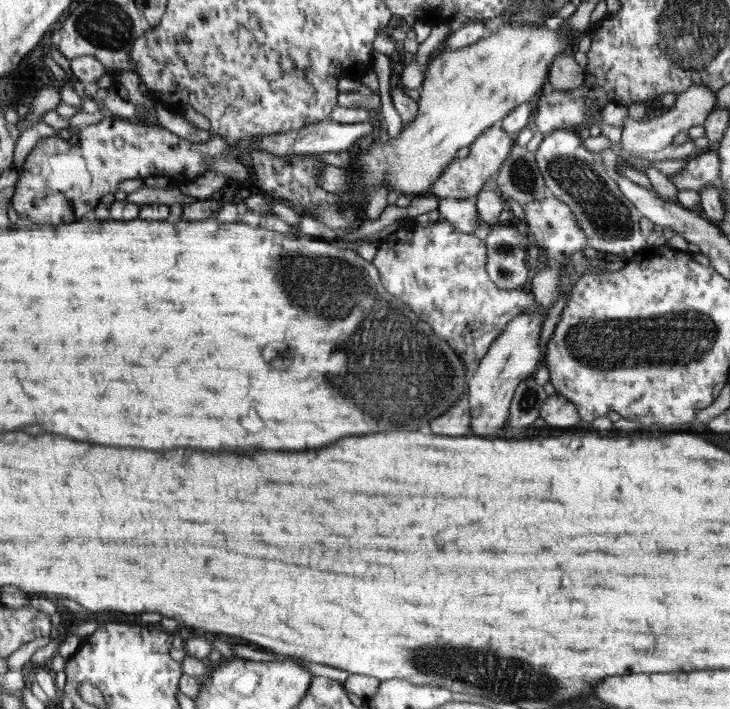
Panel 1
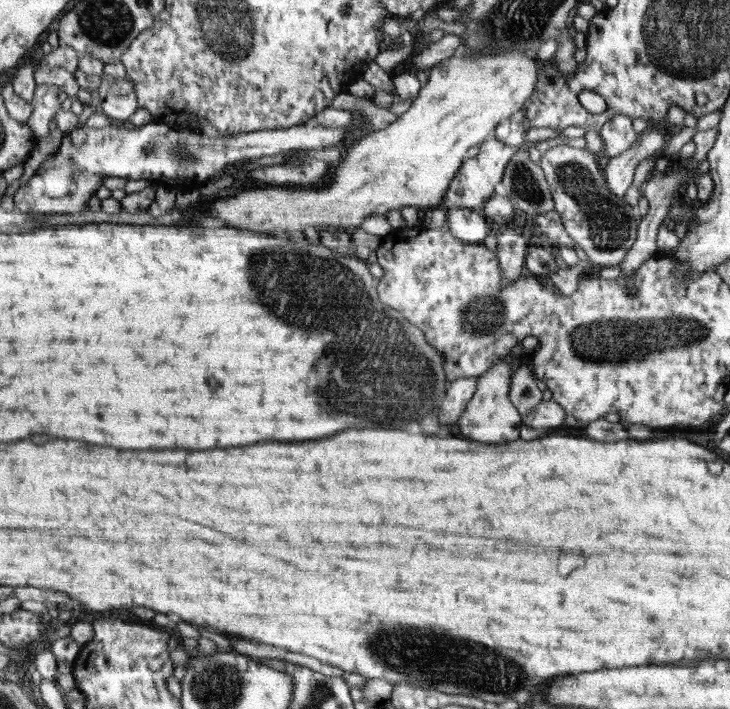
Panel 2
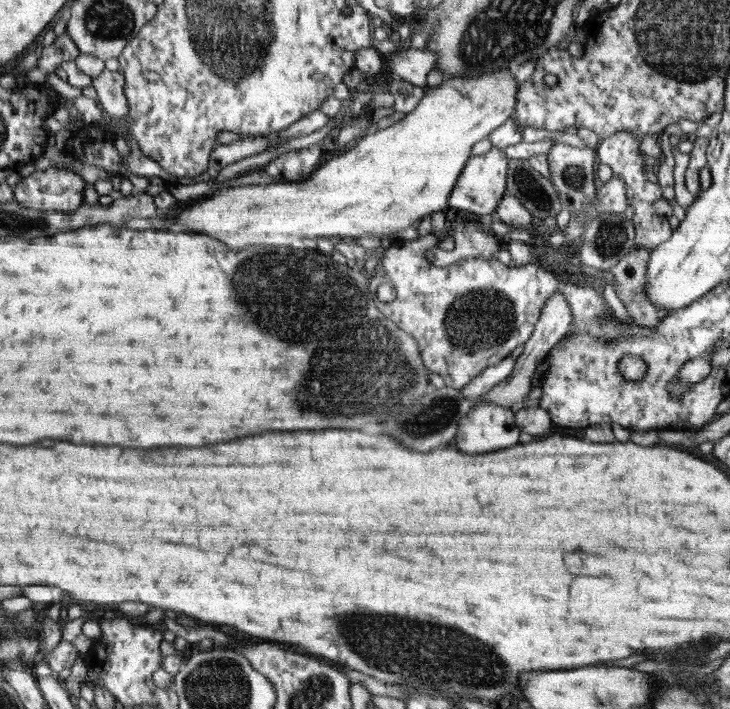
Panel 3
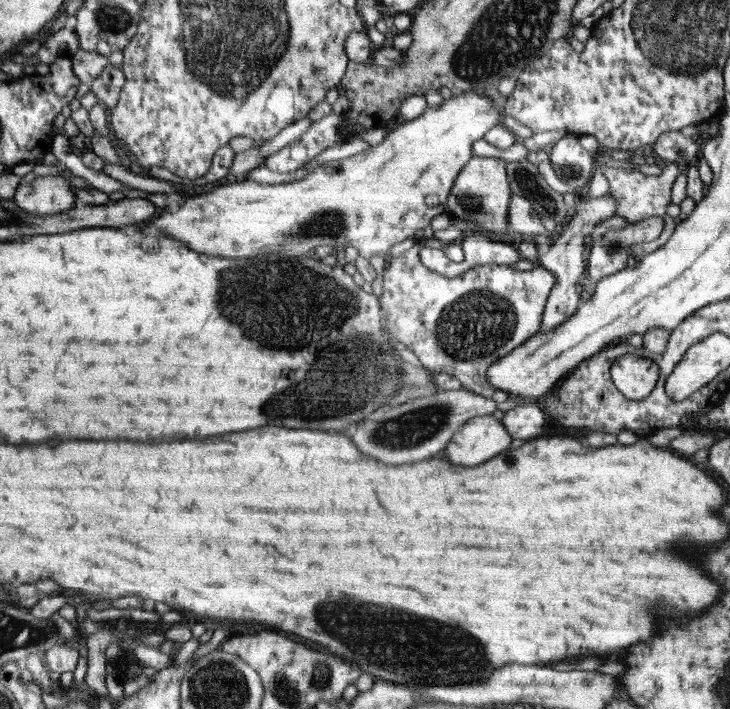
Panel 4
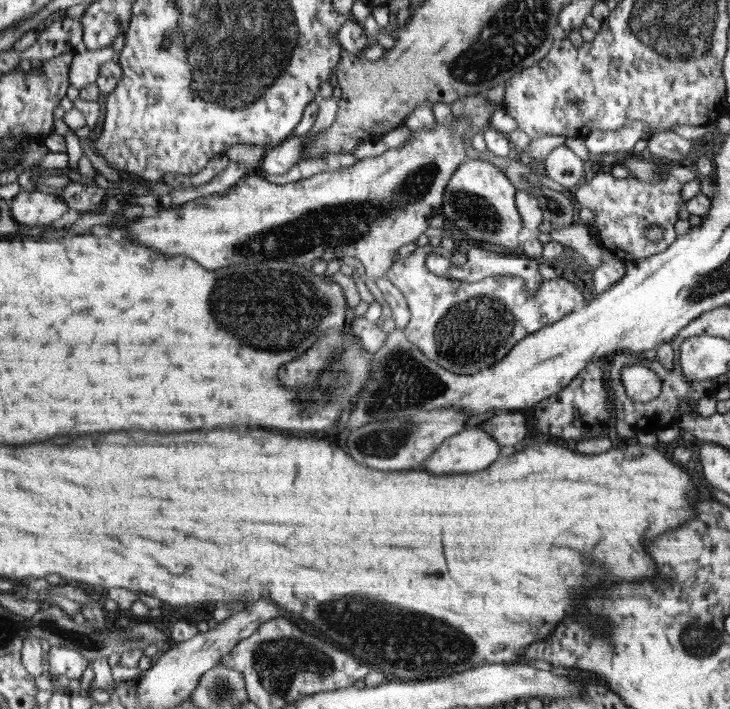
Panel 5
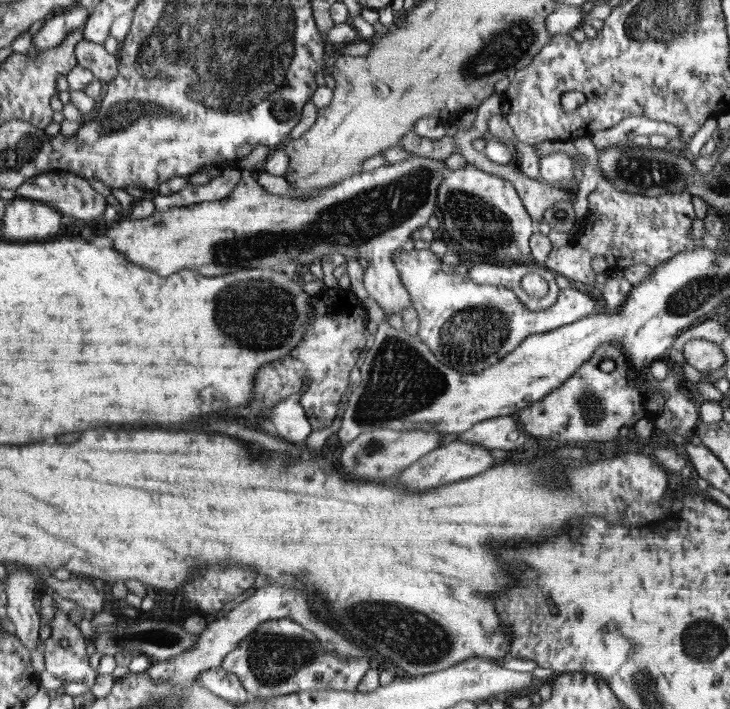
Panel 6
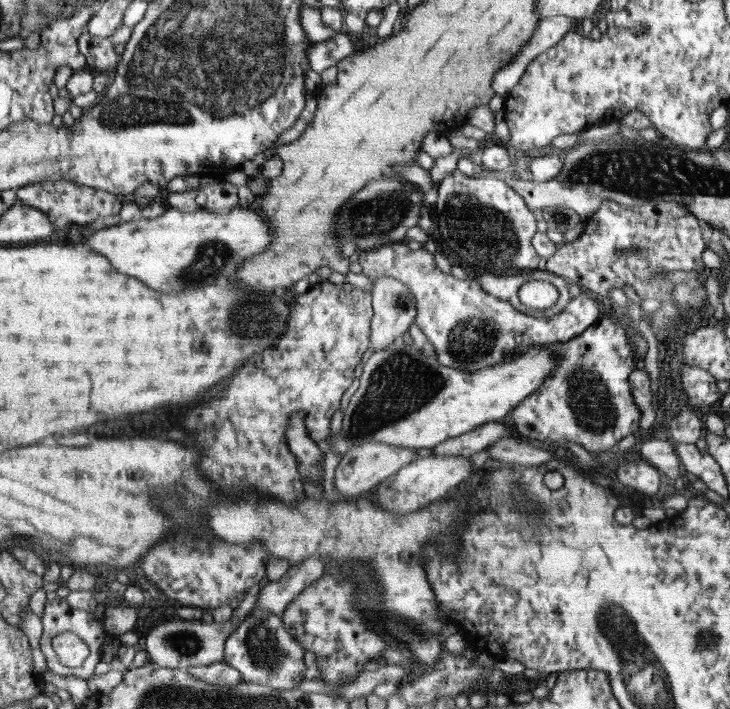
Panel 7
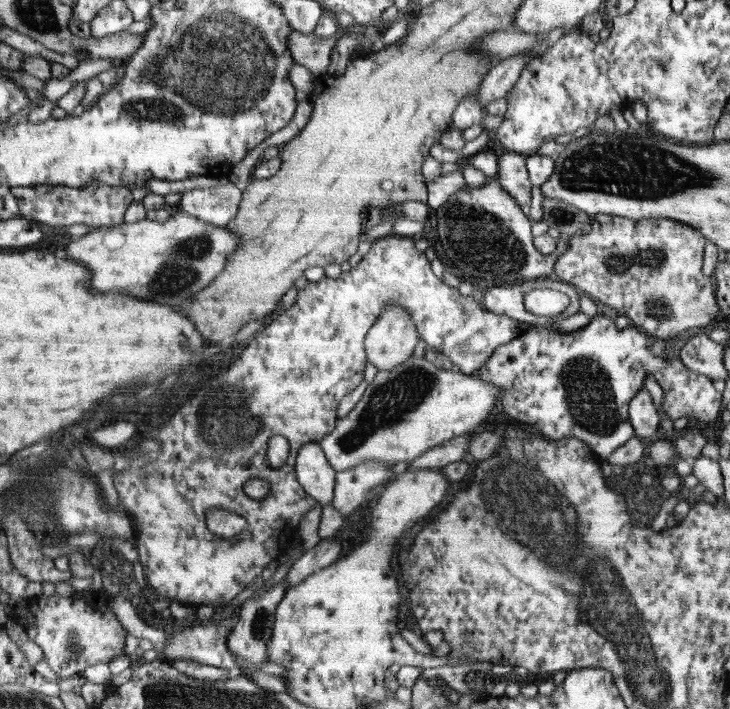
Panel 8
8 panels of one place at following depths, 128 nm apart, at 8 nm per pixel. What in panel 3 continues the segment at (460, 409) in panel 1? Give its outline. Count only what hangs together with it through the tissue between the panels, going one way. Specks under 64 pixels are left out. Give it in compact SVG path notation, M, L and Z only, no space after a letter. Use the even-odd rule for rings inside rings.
M520 348L518 350L514 349L504 361L500 361L497 365L483 370L473 381L470 381L462 388L461 392L470 398L477 398L486 394L493 386L500 384L500 382L510 376L514 368L514 363L520 356L520 352L522 352Z

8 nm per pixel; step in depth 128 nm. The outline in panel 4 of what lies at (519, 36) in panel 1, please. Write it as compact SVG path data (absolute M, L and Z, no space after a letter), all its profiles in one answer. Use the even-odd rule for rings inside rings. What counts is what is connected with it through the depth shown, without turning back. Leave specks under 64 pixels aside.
M481 91L456 92L451 98L442 99L436 108L427 107L419 117L404 121L389 131L382 144L371 145L356 156L321 165L304 179L272 185L247 178L232 180L230 185L213 186L202 195L185 197L177 207L155 215L152 225L199 253L218 254L224 258L272 253L314 256L316 246L326 245L333 248L354 246L364 261L376 255L388 259L392 245L430 226L432 218L444 212L454 181L472 158L472 145L490 129L502 124L502 119L498 107Z

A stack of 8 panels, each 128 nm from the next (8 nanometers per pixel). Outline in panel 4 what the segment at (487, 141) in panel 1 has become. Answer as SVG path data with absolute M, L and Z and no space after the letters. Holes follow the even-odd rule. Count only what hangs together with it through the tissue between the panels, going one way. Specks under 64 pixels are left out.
M472 156L460 176L454 181L449 195L450 215L480 226L493 240L502 240L508 233L506 220L509 219L510 186L508 186L507 162L498 158Z

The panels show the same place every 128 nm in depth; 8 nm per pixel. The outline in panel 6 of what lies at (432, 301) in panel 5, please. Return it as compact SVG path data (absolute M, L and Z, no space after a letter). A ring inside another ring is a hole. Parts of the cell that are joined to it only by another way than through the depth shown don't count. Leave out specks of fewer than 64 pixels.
M431 249L399 250L394 258L397 270L400 272L401 283L410 293L411 306L418 313L419 326L417 338L442 361L443 365L453 367L462 374L476 374L489 366L496 365L513 352L522 341L535 334L550 332L564 325L572 324L581 318L587 317L594 311L596 301L590 294L584 294L574 288L559 290L556 302L546 308L534 312L512 290L502 285L492 286L474 282L465 275L448 274L440 270L440 260L434 256Z

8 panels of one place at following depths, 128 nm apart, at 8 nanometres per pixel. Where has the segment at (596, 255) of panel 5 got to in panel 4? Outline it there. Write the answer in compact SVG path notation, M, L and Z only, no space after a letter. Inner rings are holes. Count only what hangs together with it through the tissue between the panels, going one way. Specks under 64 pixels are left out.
M514 195L509 202L510 226L514 231L522 233L526 238L531 238L537 234L547 235L556 240L558 232L549 232L540 223L540 215L532 208L529 200L521 196Z

